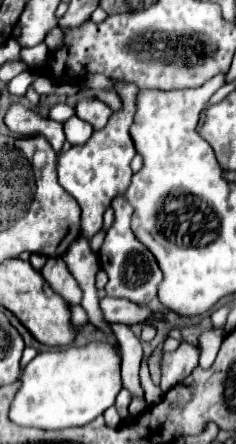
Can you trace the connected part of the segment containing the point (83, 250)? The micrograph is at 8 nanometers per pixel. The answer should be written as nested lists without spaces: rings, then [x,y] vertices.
[[[79,236],[62,256],[68,270],[76,278],[84,298],[82,298],[82,308],[86,310],[90,322],[100,328],[106,336],[114,338],[114,332],[110,324],[104,320],[100,306],[98,306],[98,294],[94,286],[94,276],[100,270],[100,263],[96,254],[91,250],[89,240]]]

